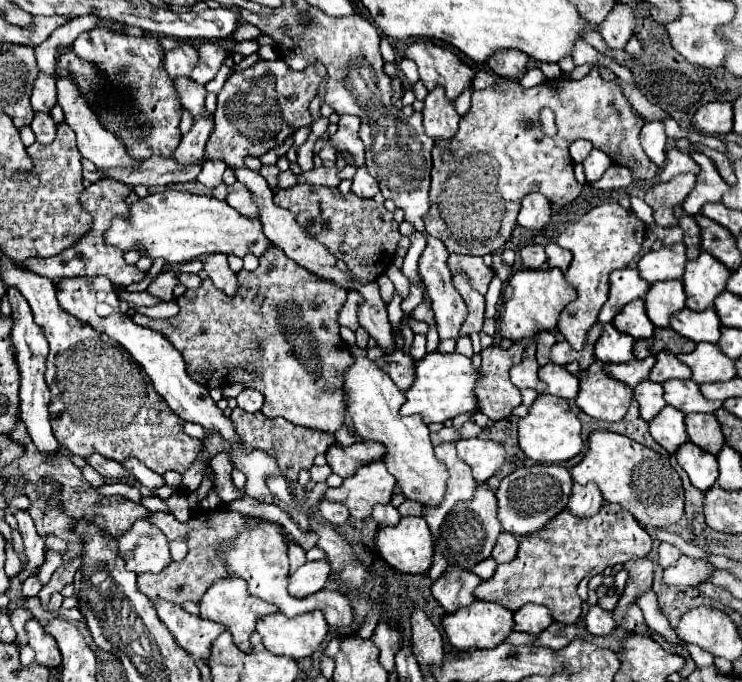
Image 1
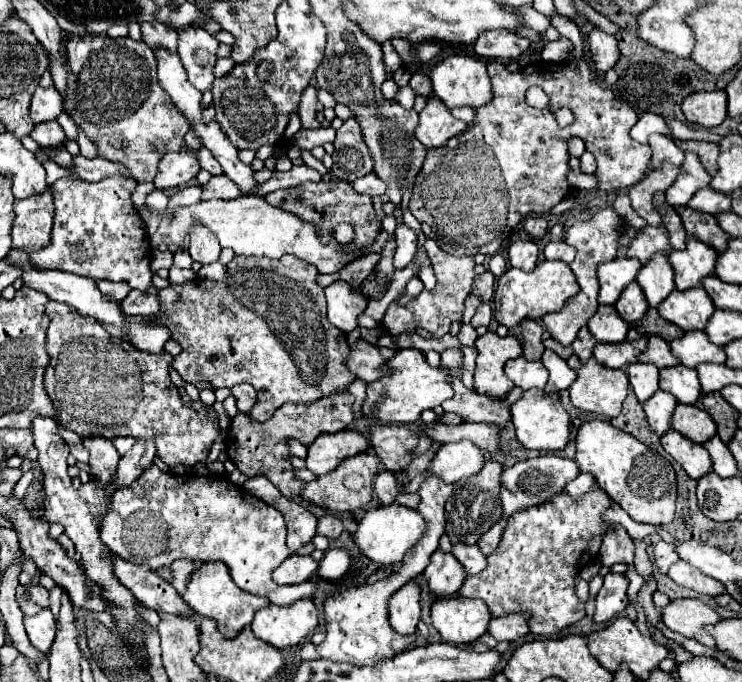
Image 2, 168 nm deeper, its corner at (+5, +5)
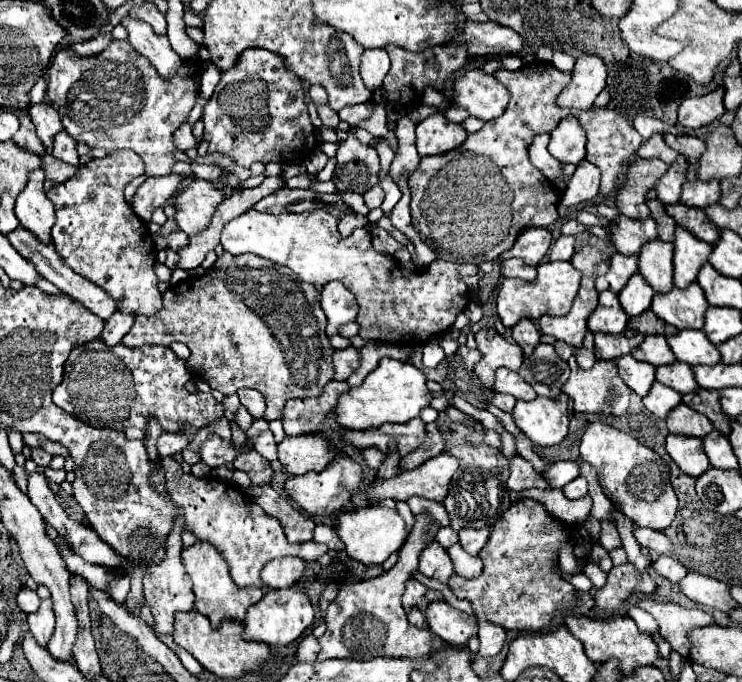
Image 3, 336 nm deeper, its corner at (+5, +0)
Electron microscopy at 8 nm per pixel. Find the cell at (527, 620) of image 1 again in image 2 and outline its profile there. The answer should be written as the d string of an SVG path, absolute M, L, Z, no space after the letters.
M509 614L507 618L491 618L487 632L497 642L511 642L511 640L517 640L519 636L529 634L529 626L525 622L525 616Z

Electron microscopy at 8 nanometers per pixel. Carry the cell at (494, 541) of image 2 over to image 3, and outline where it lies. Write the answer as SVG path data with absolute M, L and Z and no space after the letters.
M483 527L483 529L461 529L459 531L459 543L463 545L463 549L467 553L477 555L485 547L485 543L489 541L489 535L491 535L491 531L487 527Z

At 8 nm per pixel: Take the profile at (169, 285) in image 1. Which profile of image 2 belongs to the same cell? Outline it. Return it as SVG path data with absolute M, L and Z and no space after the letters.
M151 288L149 294L141 294L139 290L131 290L127 294L127 298L119 304L121 310L125 314L141 314L141 316L151 316L159 310L159 302L157 302L157 290Z

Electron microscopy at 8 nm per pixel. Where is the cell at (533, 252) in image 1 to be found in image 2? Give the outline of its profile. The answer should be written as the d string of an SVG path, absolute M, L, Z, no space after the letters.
M529 240L513 242L509 246L509 262L513 268L519 268L523 272L533 272L537 264L537 246Z

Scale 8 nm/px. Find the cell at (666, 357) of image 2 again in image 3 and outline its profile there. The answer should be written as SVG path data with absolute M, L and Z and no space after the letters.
M651 335L645 337L645 341L631 353L637 361L645 361L651 363L653 367L661 367L661 365L669 365L675 363L675 355L669 349L665 337L661 335Z

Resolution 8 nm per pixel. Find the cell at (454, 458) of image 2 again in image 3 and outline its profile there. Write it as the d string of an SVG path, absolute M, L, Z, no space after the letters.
M439 453L437 457L425 461L421 467L403 471L393 479L373 483L365 489L369 499L395 499L407 501L413 495L439 501L447 497L449 481L453 473L459 469L459 459L447 453Z

